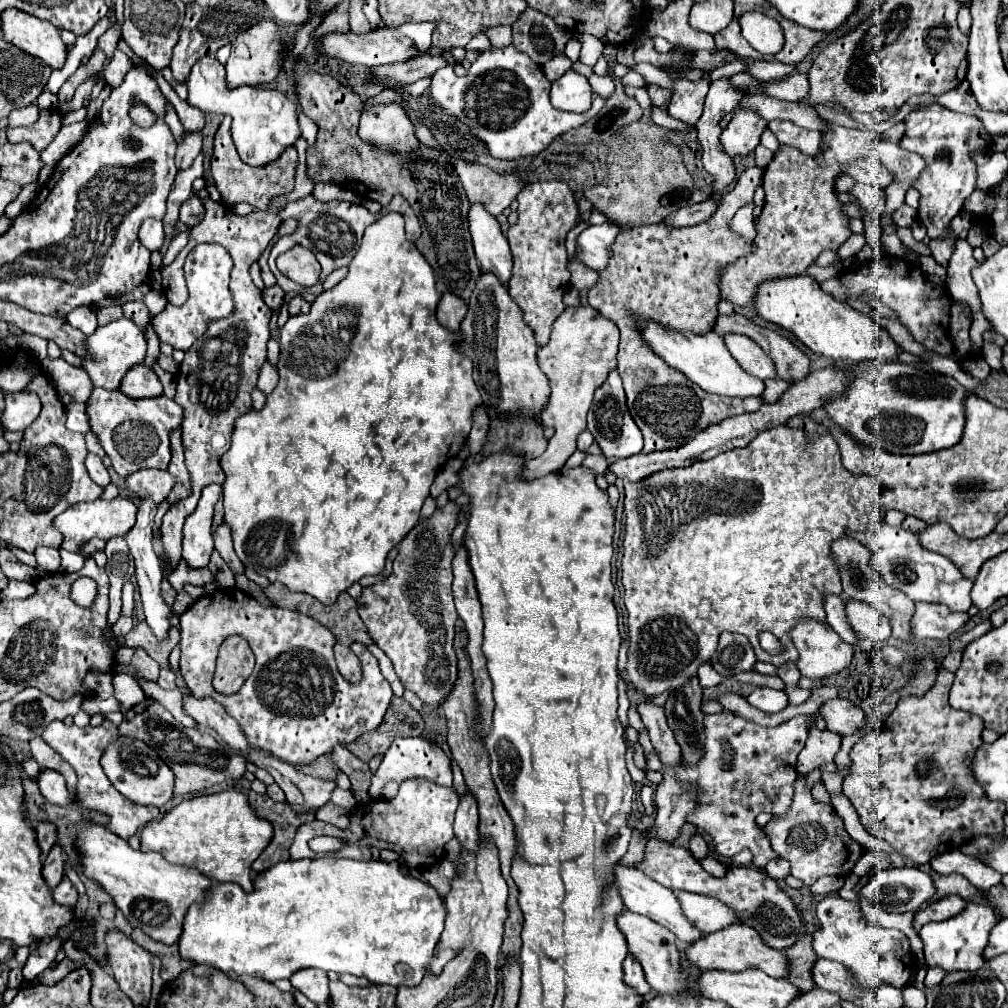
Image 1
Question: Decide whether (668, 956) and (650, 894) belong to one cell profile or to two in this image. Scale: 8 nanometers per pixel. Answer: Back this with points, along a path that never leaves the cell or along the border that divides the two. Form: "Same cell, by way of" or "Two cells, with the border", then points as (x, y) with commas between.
Two cells, with the border (624, 908), (661, 923), (674, 933), (679, 943)

